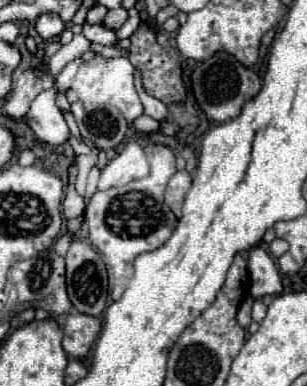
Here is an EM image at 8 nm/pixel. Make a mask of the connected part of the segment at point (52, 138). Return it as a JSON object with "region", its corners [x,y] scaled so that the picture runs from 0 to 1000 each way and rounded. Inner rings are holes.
{"region":[[[186,228],[166,233],[140,233],[101,269],[101,285],[88,295],[94,326],[114,342],[114,352],[134,368],[153,368],[166,378],[199,378],[225,363],[231,342],[212,321],[212,306],[199,295],[199,285],[179,269],[179,249],[186,249]]]}

